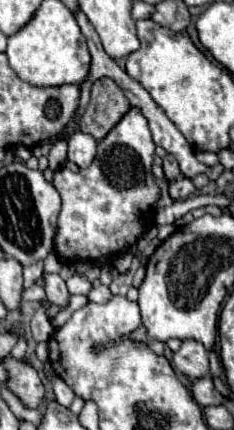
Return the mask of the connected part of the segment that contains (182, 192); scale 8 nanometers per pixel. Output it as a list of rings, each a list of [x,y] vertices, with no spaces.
[[[182,177],[177,181],[171,182],[168,187],[169,195],[174,200],[186,199],[192,191],[195,191],[196,188],[191,179]]]

